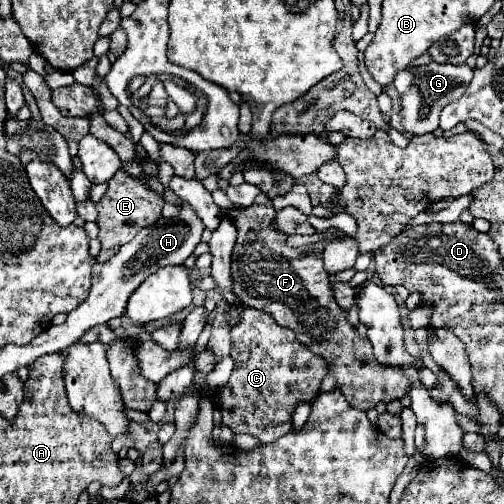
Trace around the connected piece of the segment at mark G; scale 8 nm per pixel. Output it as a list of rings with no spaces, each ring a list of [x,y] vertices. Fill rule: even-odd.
[[[429,61],[427,65],[417,65],[413,69],[415,77],[413,83],[409,87],[409,91],[405,91],[399,99],[399,113],[401,113],[401,125],[403,131],[409,135],[423,135],[427,131],[435,131],[439,127],[439,115],[443,111],[445,105],[449,105],[451,101],[457,101],[465,89],[471,83],[473,77],[473,69],[463,65],[451,65],[451,63],[435,63]]]

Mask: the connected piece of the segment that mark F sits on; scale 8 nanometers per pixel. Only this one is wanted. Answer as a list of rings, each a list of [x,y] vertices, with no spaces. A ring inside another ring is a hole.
[[[257,195],[257,201],[241,211],[231,211],[235,225],[239,225],[239,237],[231,257],[233,291],[243,305],[269,313],[279,325],[295,331],[295,337],[315,355],[323,357],[329,371],[335,375],[335,387],[347,397],[347,403],[355,409],[367,411],[377,403],[389,403],[403,399],[413,381],[401,375],[397,367],[379,365],[373,359],[371,343],[361,337],[347,321],[347,315],[337,305],[329,275],[323,267],[323,243],[303,247],[287,247],[287,235],[273,229],[275,209],[267,195]]]

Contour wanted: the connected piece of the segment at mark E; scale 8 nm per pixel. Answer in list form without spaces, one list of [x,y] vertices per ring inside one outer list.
[[[117,171],[109,181],[109,189],[97,203],[97,211],[99,211],[99,217],[97,217],[99,237],[97,239],[101,241],[101,253],[97,255],[97,261],[109,261],[121,249],[121,245],[125,245],[127,241],[135,237],[139,229],[151,225],[151,221],[157,221],[161,217],[163,205],[165,201],[157,193],[149,191],[143,185],[143,181],[131,179],[123,171]]]

